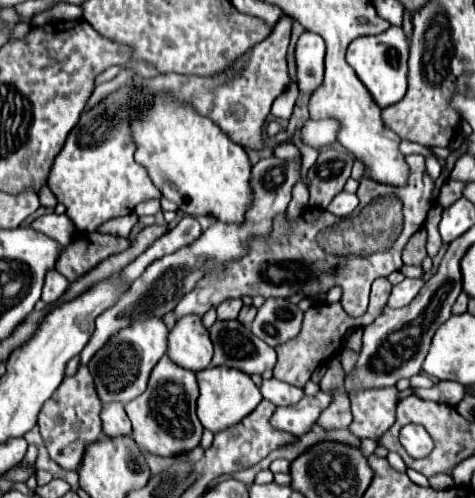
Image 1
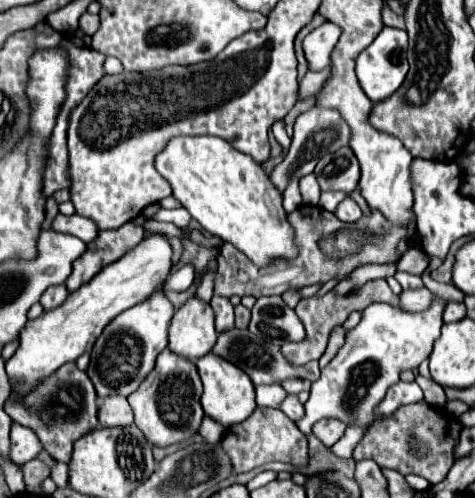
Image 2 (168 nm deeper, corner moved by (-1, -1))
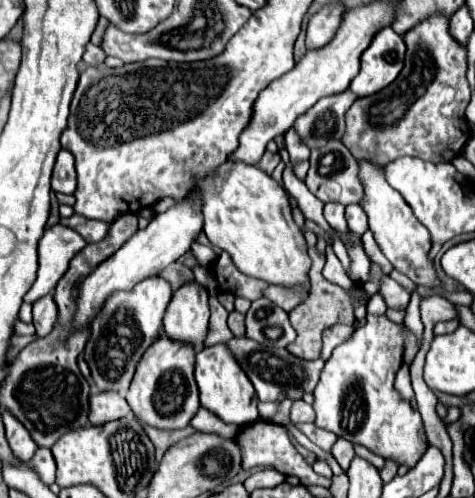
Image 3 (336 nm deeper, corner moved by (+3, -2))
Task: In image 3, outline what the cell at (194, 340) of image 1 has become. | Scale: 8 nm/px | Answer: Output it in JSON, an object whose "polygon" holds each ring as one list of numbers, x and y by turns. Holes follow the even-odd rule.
{"polygon":[[197,280,185,282,175,290,163,316,167,336,179,342,189,342,195,350,201,350,209,322,207,298,207,288]]}

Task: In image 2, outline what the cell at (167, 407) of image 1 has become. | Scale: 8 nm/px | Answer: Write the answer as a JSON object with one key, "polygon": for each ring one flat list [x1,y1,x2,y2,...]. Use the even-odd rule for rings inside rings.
{"polygon":[[165,349,163,353,159,353,155,369,127,399,135,413,135,425,141,429,145,439,155,447,169,447,199,433,201,421,205,417,199,403,201,393,203,387,195,363,183,361,183,357,177,357,175,353]]}

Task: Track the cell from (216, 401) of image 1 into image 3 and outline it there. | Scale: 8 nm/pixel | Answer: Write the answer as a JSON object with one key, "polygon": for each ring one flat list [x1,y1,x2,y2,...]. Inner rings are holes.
{"polygon":[[215,344,209,348,203,348,197,354,197,364,195,364,195,380,199,384,201,392,201,406,219,416,227,424,251,424,257,420,257,396,251,380,243,374,239,362,233,358,231,350,227,344]]}

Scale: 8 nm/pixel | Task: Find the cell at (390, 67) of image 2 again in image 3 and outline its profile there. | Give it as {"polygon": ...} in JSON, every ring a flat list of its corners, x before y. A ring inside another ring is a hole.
{"polygon":[[393,28,375,34,371,46,361,56,361,70,351,82,351,92,359,98,375,94,389,86,401,72,405,58,405,42]]}

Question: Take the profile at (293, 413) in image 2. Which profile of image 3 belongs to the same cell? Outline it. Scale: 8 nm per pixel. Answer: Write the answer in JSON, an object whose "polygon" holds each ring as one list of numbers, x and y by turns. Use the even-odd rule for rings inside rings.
{"polygon":[[303,400,293,402,293,406,291,406,291,422,293,422,293,424,313,422,313,420,315,420,315,410,313,410,313,406,309,406,309,404,303,402]]}

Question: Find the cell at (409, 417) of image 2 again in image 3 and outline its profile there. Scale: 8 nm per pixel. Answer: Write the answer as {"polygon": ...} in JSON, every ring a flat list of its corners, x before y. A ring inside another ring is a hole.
{"polygon":[[339,438,339,440,333,444,331,454,333,454,333,458,339,462,339,466,341,466,343,470,347,470,347,468,349,468,349,462,351,462,353,456,355,456,355,450,353,450,353,444,351,444,349,440]]}

